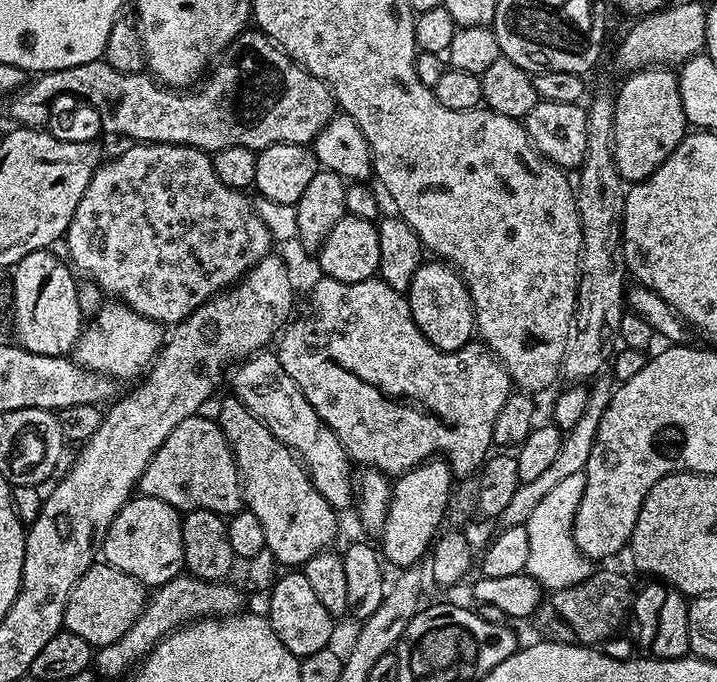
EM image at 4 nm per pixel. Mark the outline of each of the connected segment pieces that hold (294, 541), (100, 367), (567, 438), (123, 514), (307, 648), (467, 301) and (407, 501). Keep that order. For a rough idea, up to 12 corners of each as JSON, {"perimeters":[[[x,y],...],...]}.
{"perimeters":[[[240,399],[218,423],[280,566],[336,536],[337,509]],[[104,302],[83,325],[80,367],[139,377],[165,339],[157,320]],[[597,379],[586,411],[539,478],[520,483],[498,520],[527,525],[538,502],[587,469],[614,384]],[[129,499],[103,559],[149,589],[184,568],[181,513]],[[303,571],[271,585],[266,615],[290,654],[318,654],[334,618]],[[439,258],[406,293],[418,330],[443,352],[473,339],[463,278]],[[444,458],[395,477],[379,551],[408,570],[448,512]]]}

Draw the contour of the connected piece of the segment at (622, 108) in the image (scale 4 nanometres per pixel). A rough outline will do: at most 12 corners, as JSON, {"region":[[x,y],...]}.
{"region":[[664,66],[615,93],[612,153],[646,179],[683,142],[680,82]]}

